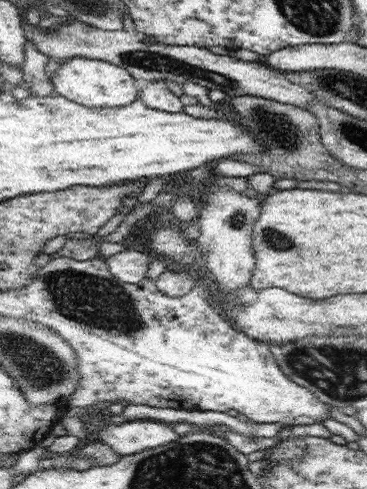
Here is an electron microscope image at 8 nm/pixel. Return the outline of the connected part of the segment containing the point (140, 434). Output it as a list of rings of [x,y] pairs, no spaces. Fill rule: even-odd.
[[[128,420],[118,425],[109,423],[98,432],[99,441],[121,456],[169,444],[178,436],[170,424],[156,420]]]

